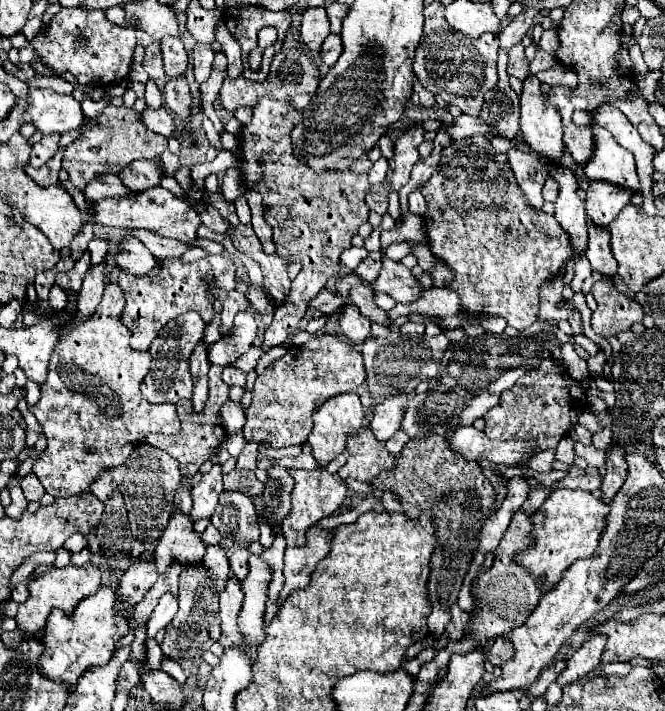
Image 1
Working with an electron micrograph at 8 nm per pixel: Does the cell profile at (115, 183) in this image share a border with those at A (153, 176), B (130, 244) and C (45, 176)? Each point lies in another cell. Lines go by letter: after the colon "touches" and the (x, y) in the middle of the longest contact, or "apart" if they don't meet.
A: touches (125, 184)
B: apart
C: apart

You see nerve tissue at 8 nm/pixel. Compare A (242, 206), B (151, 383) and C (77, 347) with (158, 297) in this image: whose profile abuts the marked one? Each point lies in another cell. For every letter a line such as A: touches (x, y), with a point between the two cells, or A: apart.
A: apart
B: touches (174, 319)
C: touches (123, 320)

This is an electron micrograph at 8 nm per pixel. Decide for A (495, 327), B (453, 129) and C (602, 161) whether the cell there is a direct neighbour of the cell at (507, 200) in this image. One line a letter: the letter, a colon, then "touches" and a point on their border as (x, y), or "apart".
A: touches (497, 316)
B: touches (472, 136)
C: apart

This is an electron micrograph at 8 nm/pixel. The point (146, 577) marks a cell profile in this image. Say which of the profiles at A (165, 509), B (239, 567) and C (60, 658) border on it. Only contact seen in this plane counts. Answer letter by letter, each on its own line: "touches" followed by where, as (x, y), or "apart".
A: apart
B: apart
C: touches (116, 603)

